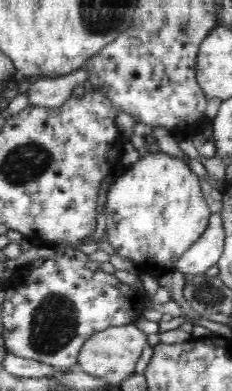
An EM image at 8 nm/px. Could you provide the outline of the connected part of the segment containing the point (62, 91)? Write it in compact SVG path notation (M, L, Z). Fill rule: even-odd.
M84 68L57 78L37 77L29 87L28 107L55 108L70 99L73 89L88 79Z

